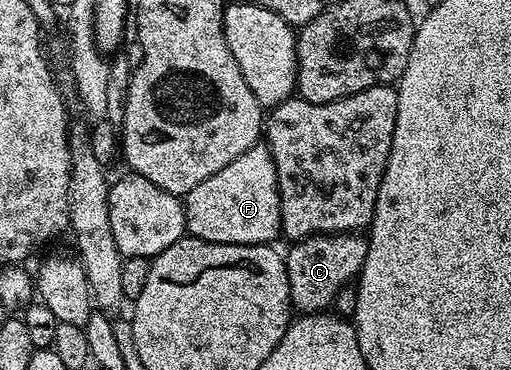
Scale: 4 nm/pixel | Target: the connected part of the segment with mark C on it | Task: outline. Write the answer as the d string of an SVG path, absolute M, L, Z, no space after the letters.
M354 232L307 236L285 252L291 303L300 313L322 312L332 307L335 295L348 287L365 266L367 240Z

